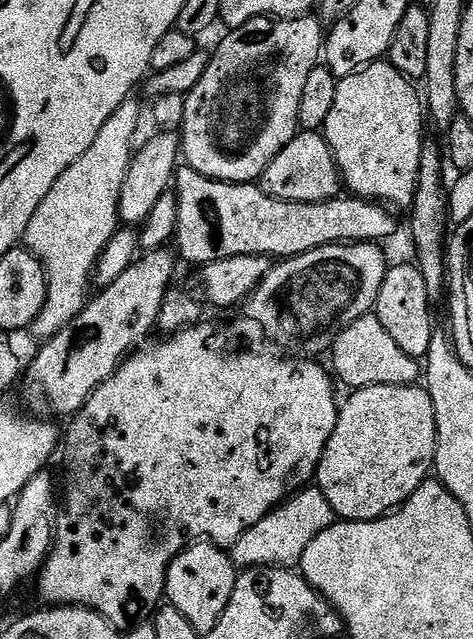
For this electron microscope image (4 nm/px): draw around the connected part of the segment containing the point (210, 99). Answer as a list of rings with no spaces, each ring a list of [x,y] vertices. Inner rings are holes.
[[[272,16],[251,18],[246,24],[229,29],[228,35],[220,42],[216,51],[211,51],[208,67],[202,72],[201,79],[194,84],[191,91],[186,94],[186,116],[182,127],[182,158],[191,169],[197,170],[202,176],[212,178],[216,182],[242,182],[255,183],[263,179],[264,169],[271,164],[274,156],[290,144],[290,140],[298,133],[300,121],[298,120],[298,104],[302,104],[302,88],[306,88],[306,76],[314,69],[322,58],[322,47],[326,41],[326,30],[319,17],[316,16],[288,16],[277,20]]]

